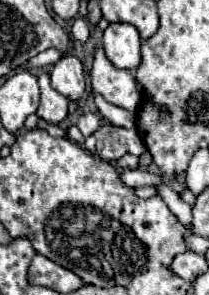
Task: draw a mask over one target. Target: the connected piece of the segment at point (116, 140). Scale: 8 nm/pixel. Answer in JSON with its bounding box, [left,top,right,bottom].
[85,125,145,161]

